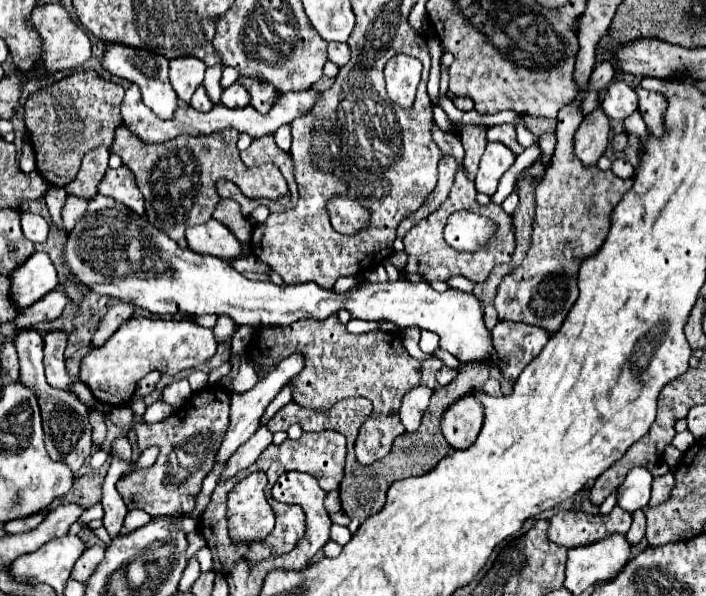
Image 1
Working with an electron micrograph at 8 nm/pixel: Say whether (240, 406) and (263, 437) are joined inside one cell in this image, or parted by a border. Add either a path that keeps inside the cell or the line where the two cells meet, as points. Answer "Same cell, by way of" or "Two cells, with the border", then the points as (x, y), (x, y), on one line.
Two cells, with the border (225, 464), (230, 461), (231, 456), (239, 449), (239, 446), (247, 442), (260, 426)

